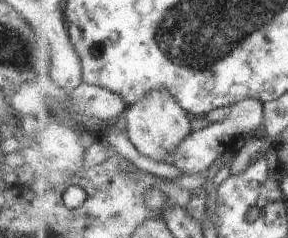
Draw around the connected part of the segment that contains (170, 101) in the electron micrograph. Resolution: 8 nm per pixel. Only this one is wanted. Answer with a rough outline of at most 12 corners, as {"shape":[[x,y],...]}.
{"shape":[[169,90],[130,104],[127,137],[164,163],[192,132]]}

